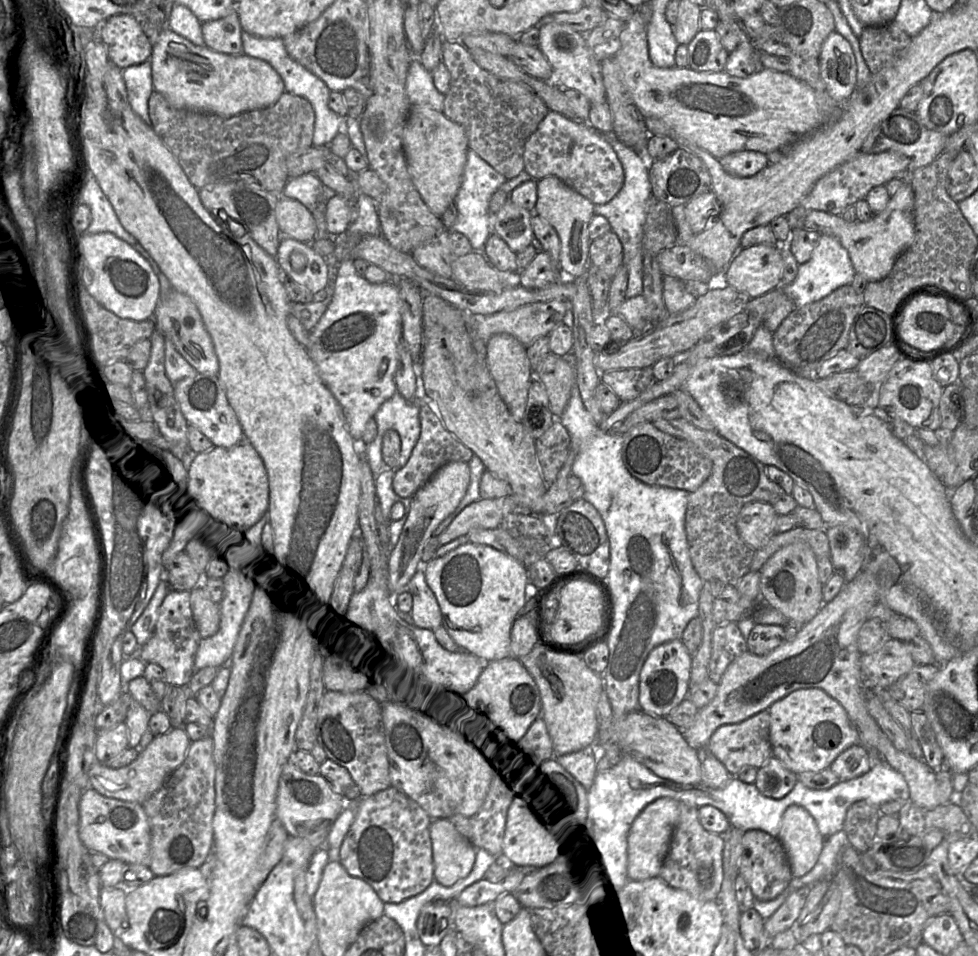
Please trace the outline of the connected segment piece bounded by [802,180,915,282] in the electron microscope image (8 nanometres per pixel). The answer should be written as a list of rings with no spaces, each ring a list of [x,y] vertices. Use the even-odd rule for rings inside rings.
[[[909,181],[890,198],[885,210],[867,222],[846,222],[841,216],[822,211],[810,211],[805,216],[802,228],[828,235],[837,239],[848,251],[855,273],[862,275],[869,282],[885,278],[893,268],[897,257],[913,242],[915,226],[913,219],[914,193]]]

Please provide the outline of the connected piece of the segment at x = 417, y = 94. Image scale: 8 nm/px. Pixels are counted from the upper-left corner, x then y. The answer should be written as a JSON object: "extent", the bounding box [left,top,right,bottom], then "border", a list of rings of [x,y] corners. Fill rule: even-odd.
{"extent":[406,58,445,111],"border":[[[414,58],[408,71],[406,93],[412,106],[424,105],[436,111],[443,111],[445,95],[440,93],[428,72],[418,58]]]}

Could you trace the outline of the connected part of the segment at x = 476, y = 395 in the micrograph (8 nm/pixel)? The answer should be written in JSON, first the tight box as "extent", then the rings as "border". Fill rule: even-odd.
{"extent":[393,292,549,514],"border":[[[423,292],[422,374],[419,385],[423,386],[427,396],[419,399],[419,439],[406,465],[394,469],[393,489],[399,496],[411,498],[445,464],[468,463],[472,456],[476,455],[486,470],[510,486],[519,510],[542,514],[543,497],[549,485],[544,481],[539,468],[535,439],[527,432],[522,422],[513,419],[501,399],[487,364],[486,341],[478,334],[474,319],[473,315],[456,308],[444,299]]]}

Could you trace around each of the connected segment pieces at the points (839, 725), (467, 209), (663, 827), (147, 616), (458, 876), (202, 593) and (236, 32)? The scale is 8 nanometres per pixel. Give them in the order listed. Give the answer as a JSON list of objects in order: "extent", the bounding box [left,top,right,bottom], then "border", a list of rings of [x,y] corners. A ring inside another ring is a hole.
[{"extent":[767,688,860,774],"border":[[[820,688],[795,690],[771,704],[767,710],[772,754],[796,774],[829,768],[840,753],[860,744],[859,730],[846,710]]]},{"extent":[450,149,507,251],"border":[[[469,149],[462,181],[455,201],[457,217],[450,232],[460,232],[470,241],[472,251],[484,248],[488,237],[495,233],[493,217],[489,211],[489,202],[493,194],[507,181],[505,176],[497,172],[477,153]]]},{"extent":[627,797,680,882],"border":[[[662,797],[649,803],[636,817],[627,837],[628,876],[638,882],[659,877],[663,861],[668,853],[670,842],[679,819],[680,802]]]},{"extent":[131,577,171,647],"border":[[[163,577],[143,613],[132,625],[131,631],[135,635],[139,647],[142,647],[152,637],[159,617],[160,607],[165,596],[171,589],[167,580]]]},{"extent":[430,819,477,886],"border":[[[434,819],[430,825],[434,880],[453,886],[472,871],[477,849],[462,836],[449,819]]]},{"extent":[191,586,220,638],"border":[[[203,586],[191,590],[191,609],[194,621],[202,638],[213,636],[219,630],[220,610],[219,605],[213,602]]]},{"extent":[201,4,243,55],"border":[[[235,4],[227,16],[202,23],[201,30],[205,46],[209,49],[228,55],[243,54],[242,28]]]}]

